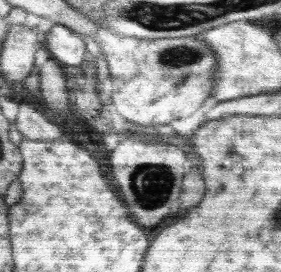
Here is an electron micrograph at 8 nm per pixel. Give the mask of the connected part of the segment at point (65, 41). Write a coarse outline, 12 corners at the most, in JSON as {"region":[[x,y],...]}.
{"region":[[57,24],[42,35],[61,65],[88,58],[84,38]]}

